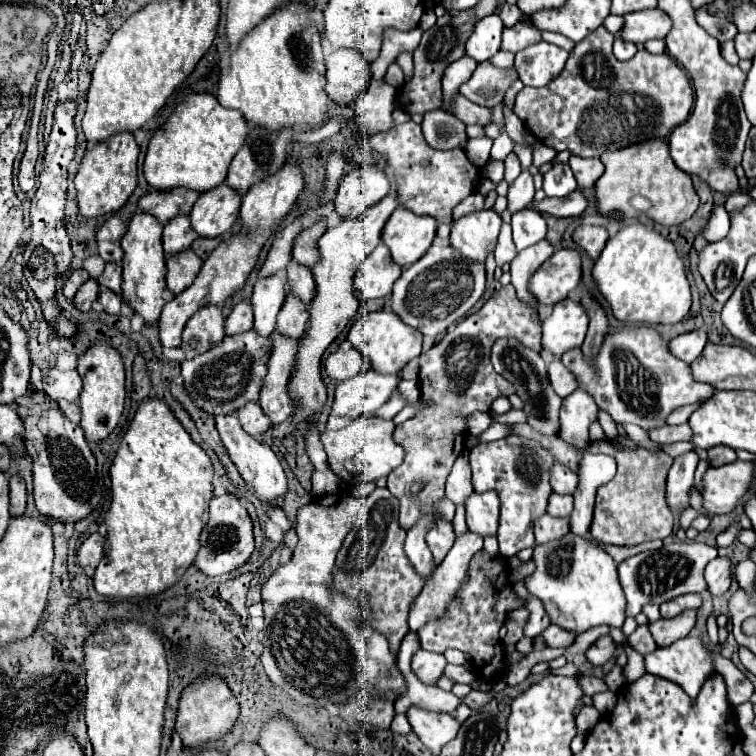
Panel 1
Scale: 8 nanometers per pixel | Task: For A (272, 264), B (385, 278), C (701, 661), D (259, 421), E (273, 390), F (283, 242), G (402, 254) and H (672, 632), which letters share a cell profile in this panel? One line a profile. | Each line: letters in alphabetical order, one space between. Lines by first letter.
A F
B
C
D
E
G
H

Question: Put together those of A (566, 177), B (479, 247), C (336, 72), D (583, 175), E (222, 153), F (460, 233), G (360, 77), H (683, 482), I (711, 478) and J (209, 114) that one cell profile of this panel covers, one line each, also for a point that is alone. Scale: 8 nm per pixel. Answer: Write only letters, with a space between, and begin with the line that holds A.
A
B F
C G
D
E J
H
I

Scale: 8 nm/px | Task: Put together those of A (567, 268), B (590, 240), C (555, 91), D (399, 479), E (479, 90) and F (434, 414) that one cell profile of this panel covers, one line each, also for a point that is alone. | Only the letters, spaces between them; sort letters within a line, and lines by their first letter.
A
B
C
D F
E

